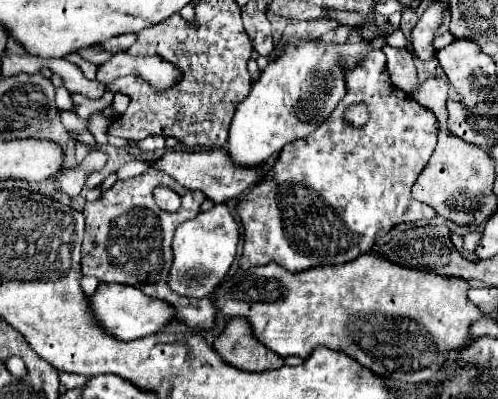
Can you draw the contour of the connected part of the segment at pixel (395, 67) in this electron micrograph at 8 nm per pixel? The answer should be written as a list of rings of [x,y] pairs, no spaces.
[[[382,47],[386,59],[388,59],[388,73],[394,85],[398,85],[402,91],[410,93],[414,89],[416,81],[416,67],[414,67],[414,55],[406,47]]]

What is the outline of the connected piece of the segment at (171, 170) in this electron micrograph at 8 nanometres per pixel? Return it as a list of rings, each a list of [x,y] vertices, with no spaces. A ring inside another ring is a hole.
[[[210,149],[210,151],[168,151],[160,159],[150,161],[148,165],[152,169],[156,169],[156,171],[162,171],[162,173],[170,175],[174,181],[178,181],[178,185],[182,185],[186,189],[202,191],[214,203],[226,203],[230,199],[236,199],[238,195],[242,195],[246,191],[248,185],[258,183],[266,175],[260,167],[254,167],[254,169],[240,169],[240,167],[236,167],[230,161],[230,157],[228,157],[228,153],[224,149]]]

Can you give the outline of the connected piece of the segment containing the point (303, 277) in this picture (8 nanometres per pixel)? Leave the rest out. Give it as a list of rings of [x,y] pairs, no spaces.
[[[366,253],[366,255],[360,255],[354,261],[344,263],[344,265],[312,267],[312,269],[306,269],[306,271],[300,271],[300,273],[290,273],[290,271],[282,269],[280,265],[276,265],[276,263],[268,263],[264,267],[254,267],[254,269],[248,269],[248,271],[240,269],[240,271],[234,273],[232,279],[230,277],[224,279],[224,283],[218,287],[218,291],[214,295],[214,307],[216,307],[218,313],[224,315],[226,321],[230,321],[232,317],[244,317],[244,319],[248,319],[250,325],[252,325],[254,337],[258,341],[262,341],[268,349],[276,351],[282,357],[298,355],[298,357],[306,359],[306,357],[312,355],[312,351],[316,347],[324,345],[328,349],[346,353],[348,357],[352,357],[354,361],[358,361],[360,365],[364,365],[366,369],[370,369],[372,373],[388,377],[394,383],[422,383],[422,381],[434,381],[436,379],[436,375],[442,371],[442,365],[448,359],[448,353],[452,349],[462,349],[462,347],[468,345],[468,341],[470,341],[470,325],[482,317],[482,311],[468,299],[468,289],[470,289],[470,283],[466,279],[462,279],[462,277],[442,277],[442,275],[434,275],[434,273],[428,273],[428,271],[400,267],[400,265],[394,265],[394,263],[386,261],[386,259],[382,259],[382,257]]]

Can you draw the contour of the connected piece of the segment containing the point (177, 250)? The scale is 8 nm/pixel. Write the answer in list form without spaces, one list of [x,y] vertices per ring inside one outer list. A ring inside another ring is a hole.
[[[214,205],[210,211],[202,211],[198,213],[198,217],[184,221],[176,229],[172,241],[174,261],[168,273],[170,289],[174,289],[174,293],[178,295],[192,297],[192,299],[210,297],[220,285],[220,281],[224,279],[224,275],[228,273],[236,257],[238,237],[240,237],[238,225],[226,205]]]

